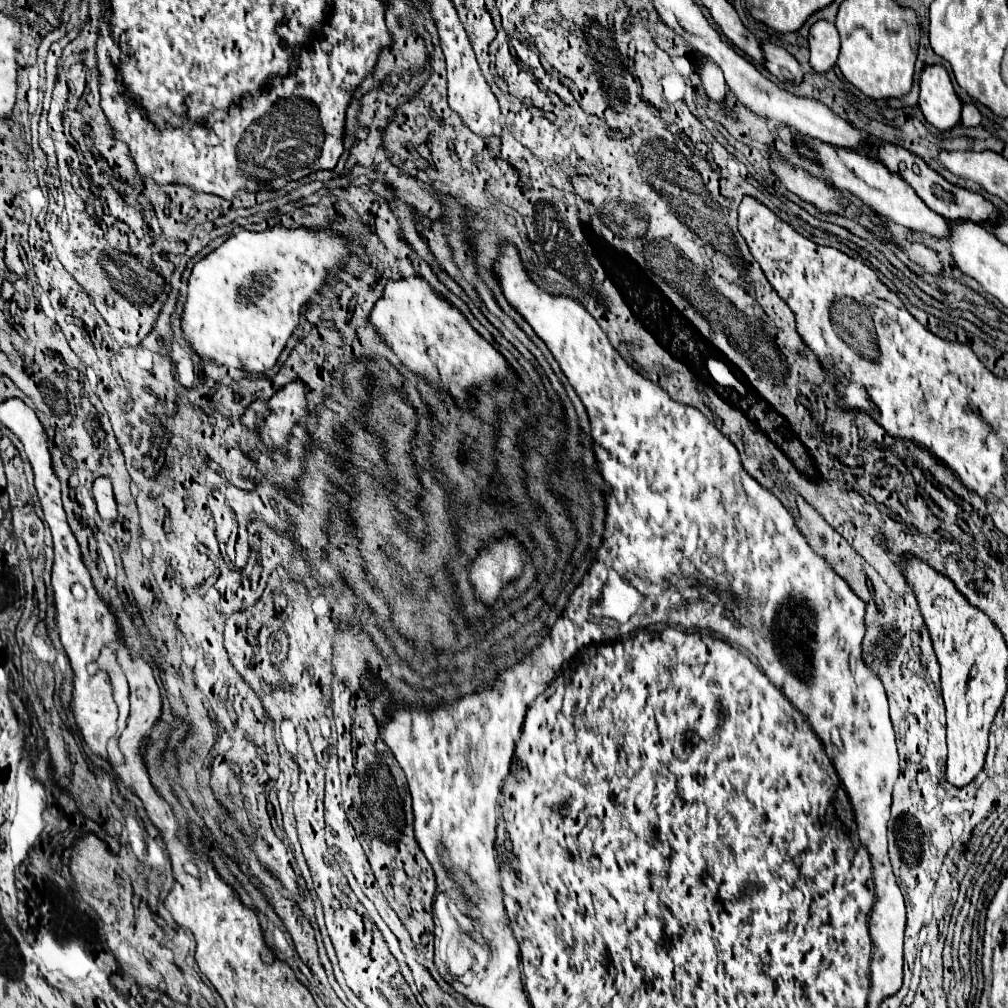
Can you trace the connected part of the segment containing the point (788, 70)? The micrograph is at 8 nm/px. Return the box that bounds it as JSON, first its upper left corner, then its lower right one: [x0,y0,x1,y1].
[762,42,804,84]

